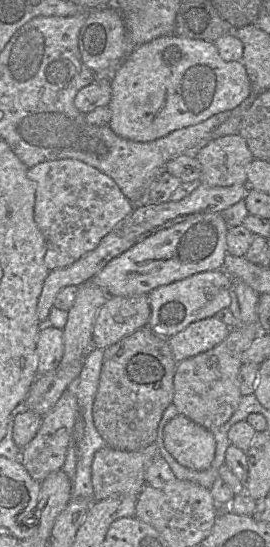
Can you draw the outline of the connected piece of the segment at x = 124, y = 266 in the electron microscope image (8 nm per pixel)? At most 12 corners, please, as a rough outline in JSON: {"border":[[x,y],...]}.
{"border":[[190,216],[115,257],[91,282],[148,295],[222,270],[229,227]]}

